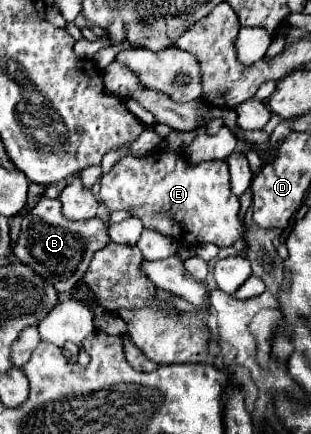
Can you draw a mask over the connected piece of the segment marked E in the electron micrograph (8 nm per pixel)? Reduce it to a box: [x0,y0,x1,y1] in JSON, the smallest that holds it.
[99,151,245,247]

